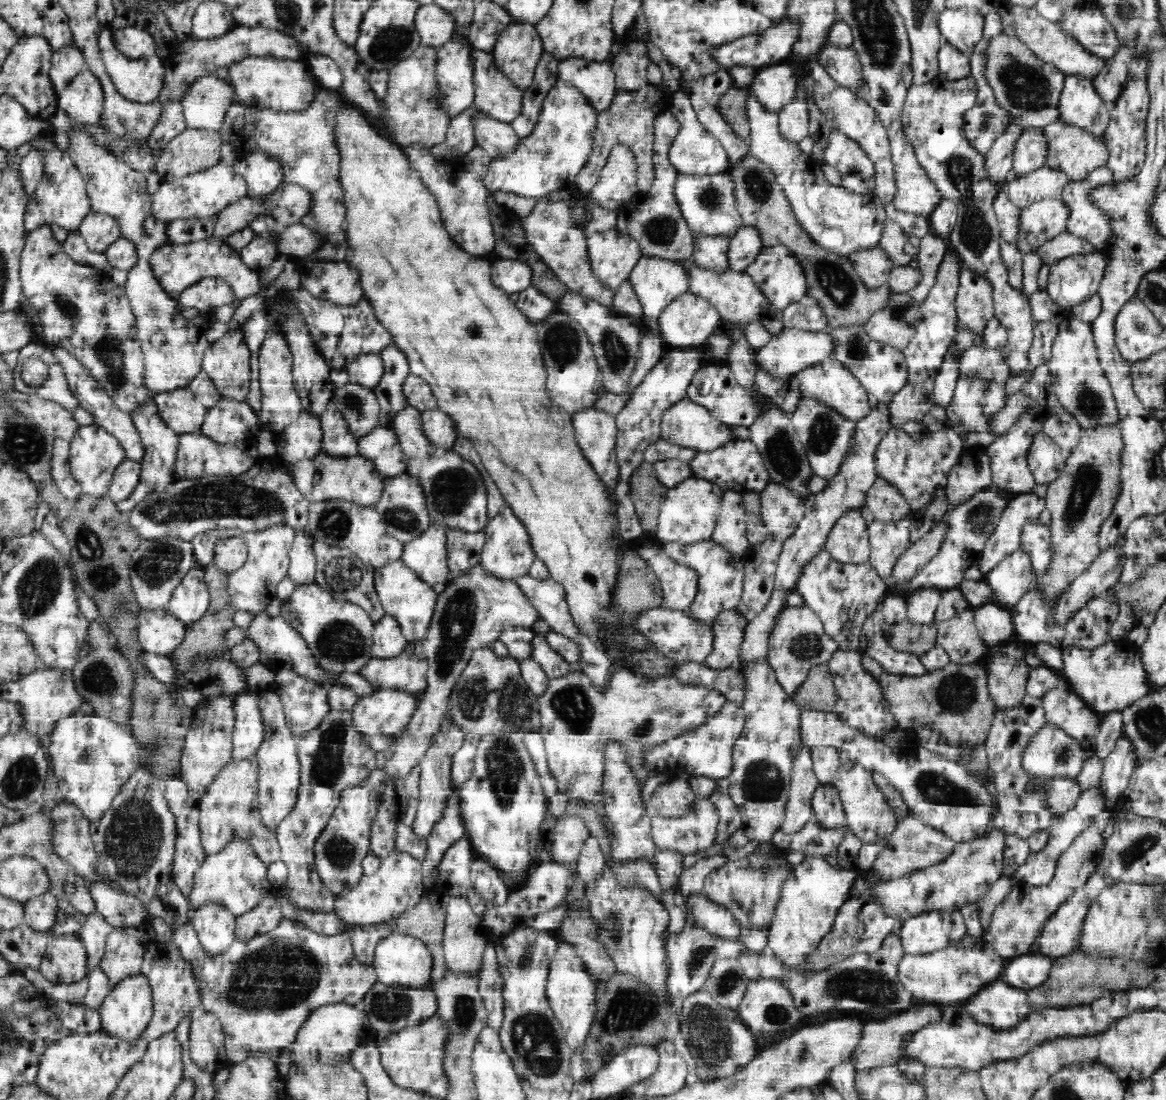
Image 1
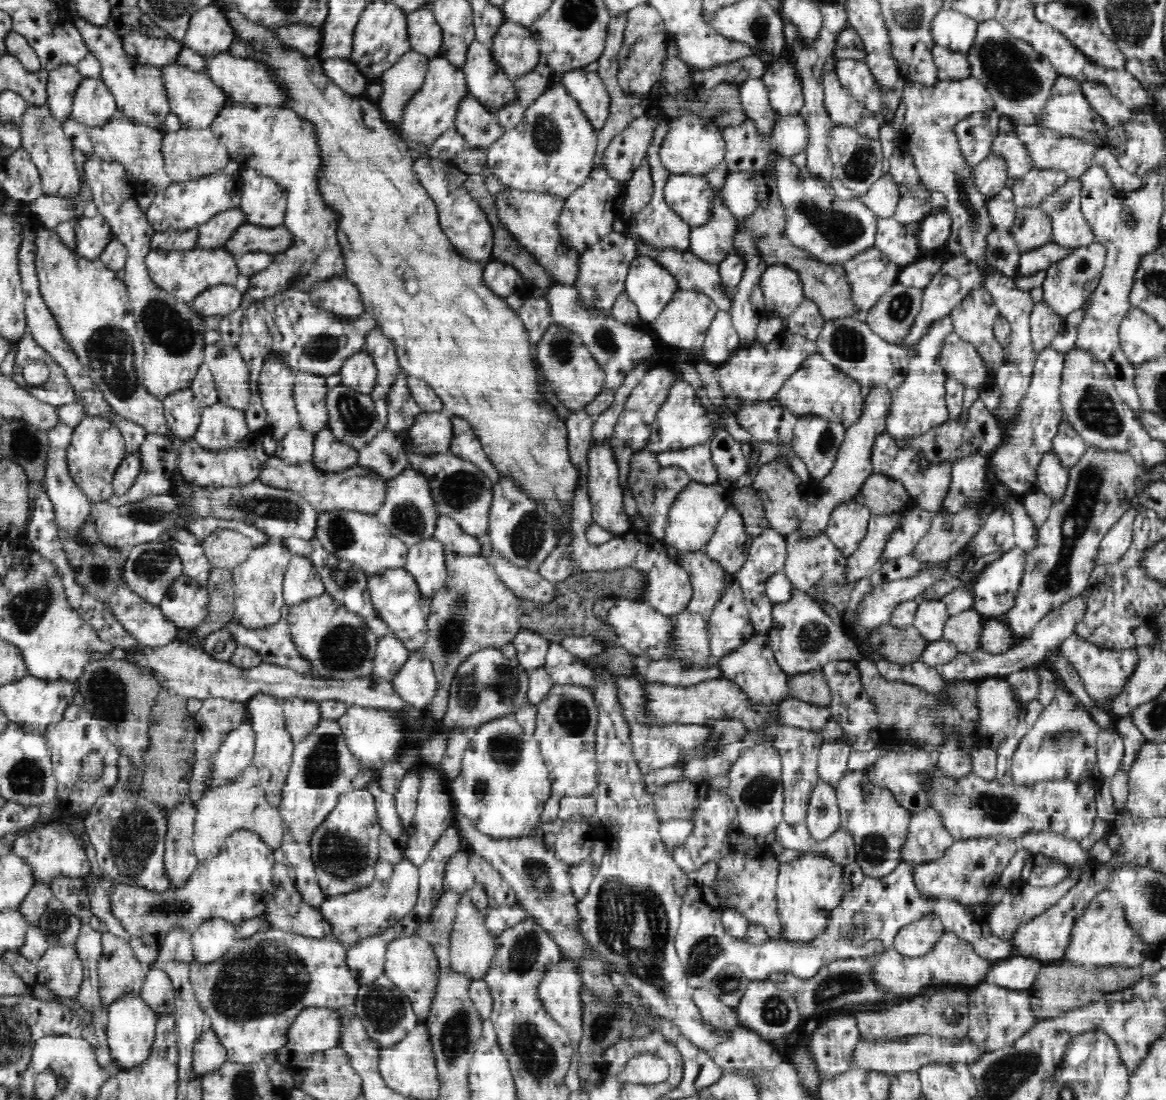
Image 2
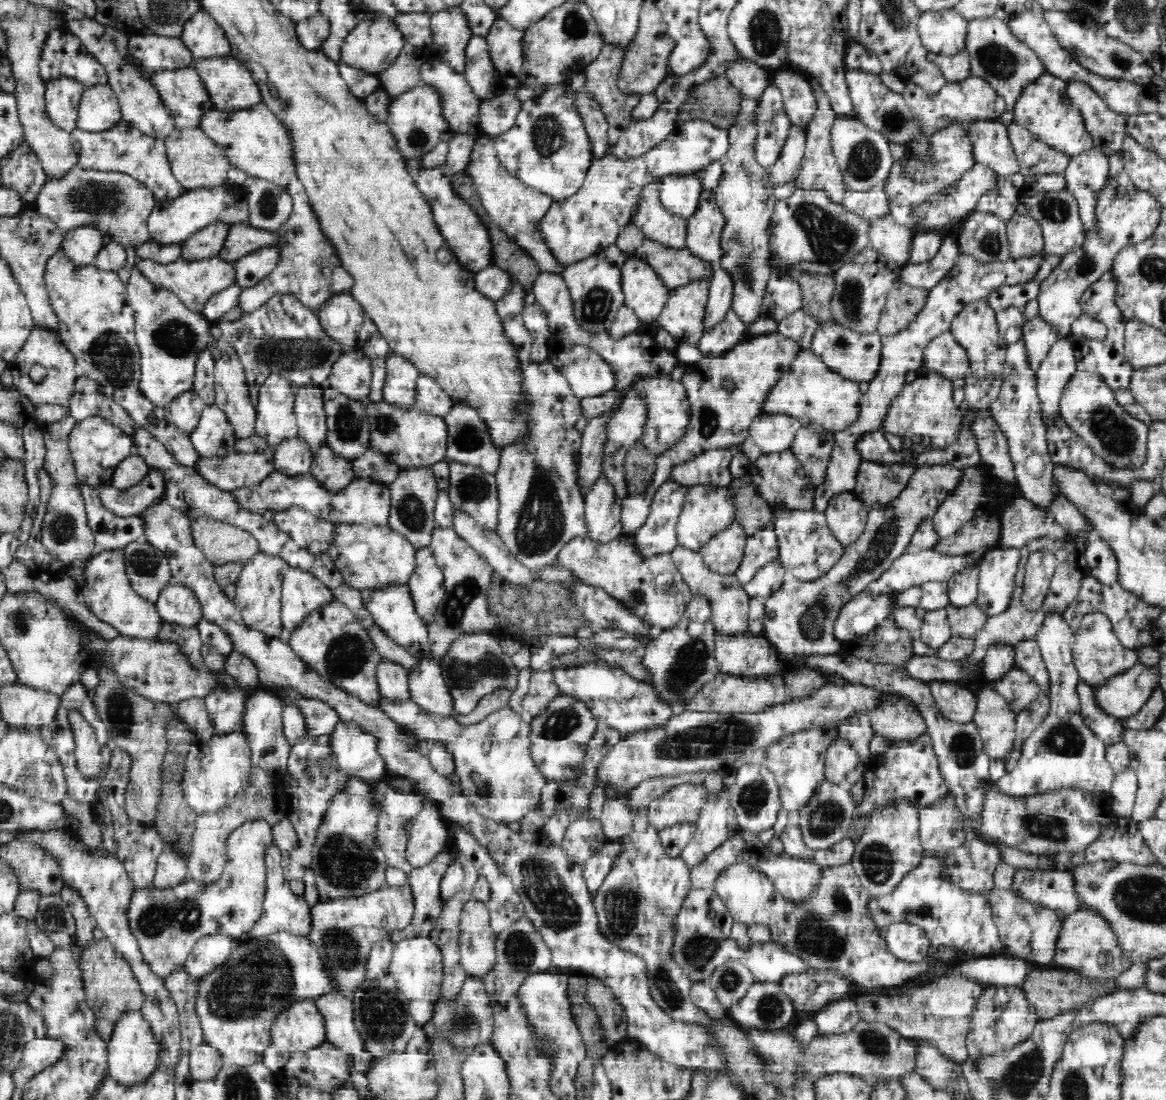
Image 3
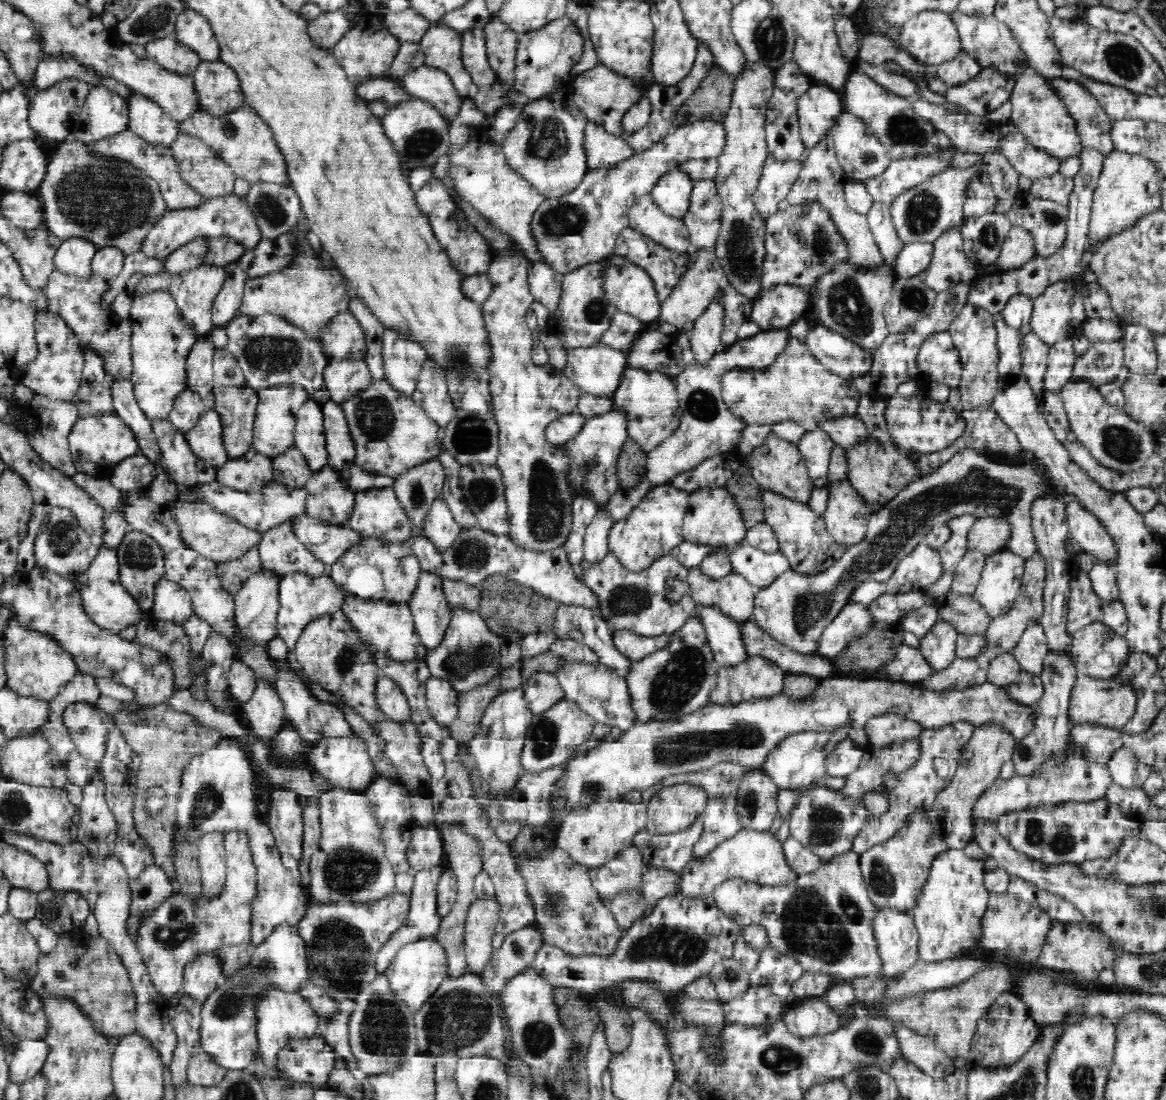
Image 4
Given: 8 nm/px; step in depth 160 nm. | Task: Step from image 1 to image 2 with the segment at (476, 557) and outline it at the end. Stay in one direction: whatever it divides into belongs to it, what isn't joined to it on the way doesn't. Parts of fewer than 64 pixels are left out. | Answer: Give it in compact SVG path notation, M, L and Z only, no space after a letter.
M448 514L437 516L436 528L433 537L438 539L445 549L456 551L456 553L478 553L479 544L477 537L466 534L458 521Z

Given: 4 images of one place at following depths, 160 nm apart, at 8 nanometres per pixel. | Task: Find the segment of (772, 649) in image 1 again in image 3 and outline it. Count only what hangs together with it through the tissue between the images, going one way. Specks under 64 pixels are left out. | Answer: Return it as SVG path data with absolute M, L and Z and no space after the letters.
M950 463L917 467L904 490L901 490L896 498L879 509L869 509L867 523L862 534L854 542L845 546L844 554L828 570L828 573L816 578L814 582L803 582L803 580L787 575L782 586L768 599L764 599L764 630L761 636L768 640L776 653L784 654L787 658L838 654L842 643L834 639L833 630L834 622L838 619L841 609L858 594L867 591L872 582L887 573L896 558L900 558L911 548L912 536L924 522L928 521L928 518L933 518L943 502L955 493L960 482L964 481L964 476L966 476L966 468Z

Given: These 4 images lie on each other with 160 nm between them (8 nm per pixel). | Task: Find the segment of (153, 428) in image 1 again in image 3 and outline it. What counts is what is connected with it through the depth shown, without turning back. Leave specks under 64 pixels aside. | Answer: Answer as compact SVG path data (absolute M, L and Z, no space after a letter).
M150 470L140 484L130 489L120 490L114 485L98 485L100 504L118 518L140 516L143 510L154 501L160 500L165 493L165 484L159 472Z

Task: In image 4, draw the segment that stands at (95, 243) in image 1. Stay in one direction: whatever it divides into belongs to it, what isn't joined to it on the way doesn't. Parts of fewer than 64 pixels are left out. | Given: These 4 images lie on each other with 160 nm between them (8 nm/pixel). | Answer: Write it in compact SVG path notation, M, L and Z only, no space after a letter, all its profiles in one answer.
M72 238L56 250L52 264L60 274L88 280L92 276L91 262L96 252L97 249L92 243Z

